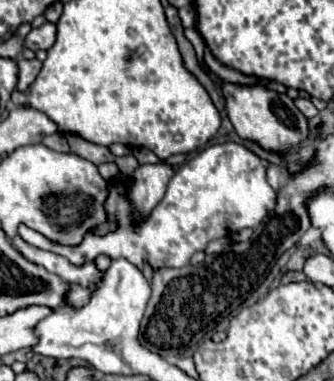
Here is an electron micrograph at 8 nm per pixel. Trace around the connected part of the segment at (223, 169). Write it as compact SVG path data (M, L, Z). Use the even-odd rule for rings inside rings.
M237 142L215 144L193 154L191 160L177 168L169 180L165 198L143 218L135 216L133 204L127 196L127 186L123 182L111 184L107 188L109 194L105 198L105 212L107 220L117 224L113 232L101 236L97 228L93 228L77 246L57 244L25 224L19 226L17 234L27 244L37 246L39 250L61 254L75 266L83 266L85 262L93 262L99 254L105 254L111 260L127 258L139 270L145 264L149 264L153 270L183 268L191 256L199 250L205 250L211 240L231 236L243 228L257 228L269 210L275 208L277 192L267 182L267 168L267 160L259 158L255 152Z

